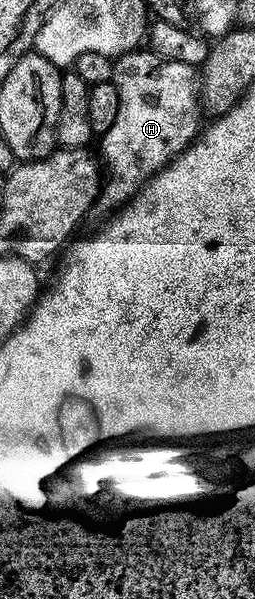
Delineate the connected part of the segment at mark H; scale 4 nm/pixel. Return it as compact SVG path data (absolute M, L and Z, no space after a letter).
M133 51L116 61L114 84L122 99L122 111L102 139L102 165L106 170L102 201L112 211L127 205L156 174L198 140L202 132L200 82L197 66L174 63L151 51Z

